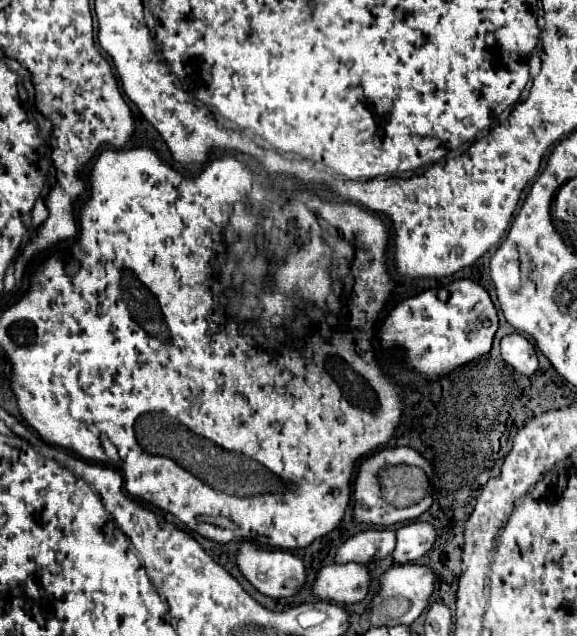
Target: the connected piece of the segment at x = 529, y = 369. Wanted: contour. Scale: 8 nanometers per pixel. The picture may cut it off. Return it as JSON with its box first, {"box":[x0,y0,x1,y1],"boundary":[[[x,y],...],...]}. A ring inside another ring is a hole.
{"box":[500,334,538,376],"boundary":[[[508,334],[500,342],[502,358],[510,364],[516,372],[530,376],[538,368],[538,356],[534,344],[522,334]]]}

